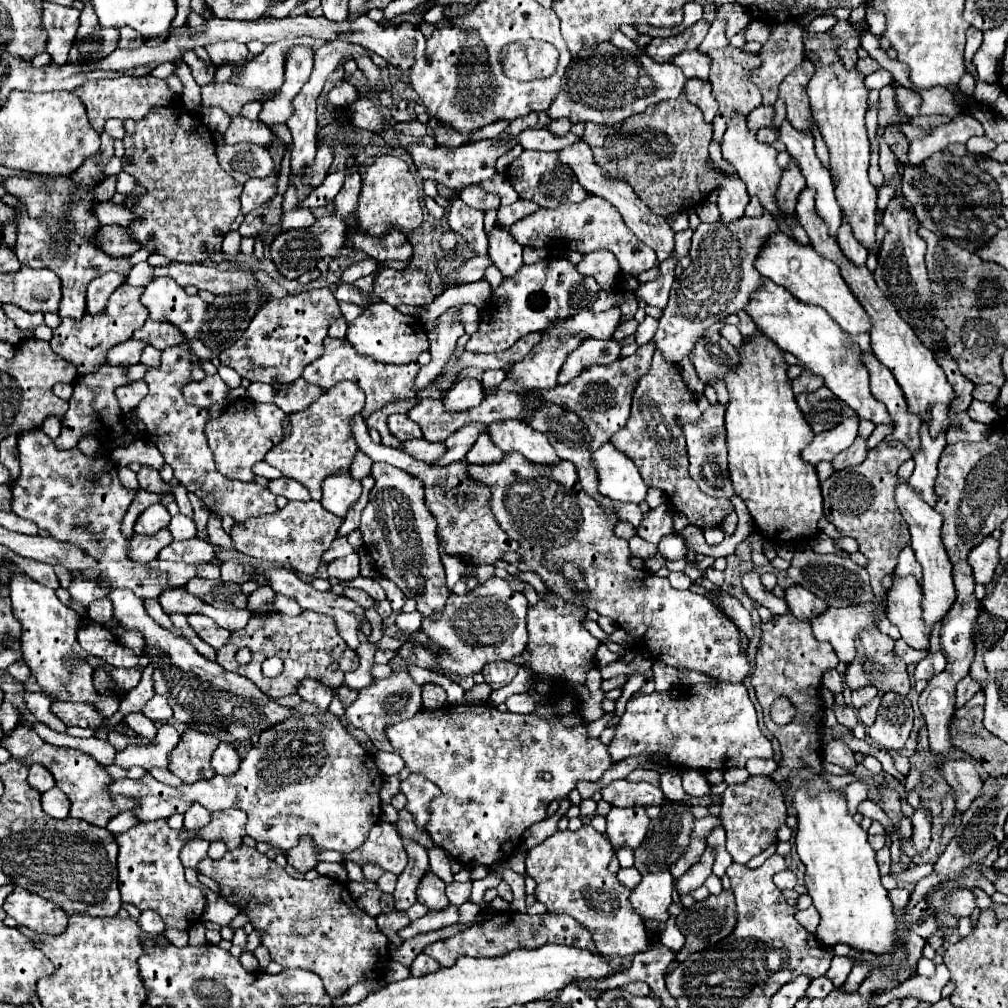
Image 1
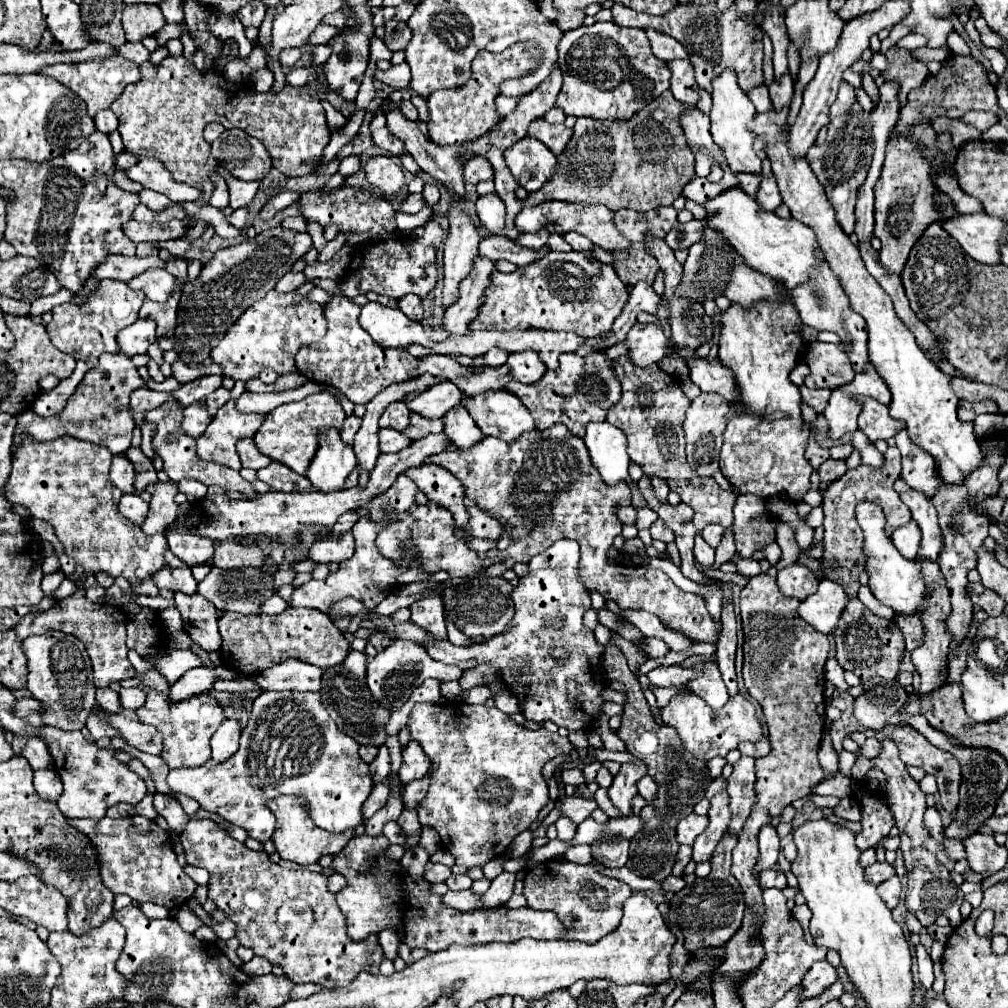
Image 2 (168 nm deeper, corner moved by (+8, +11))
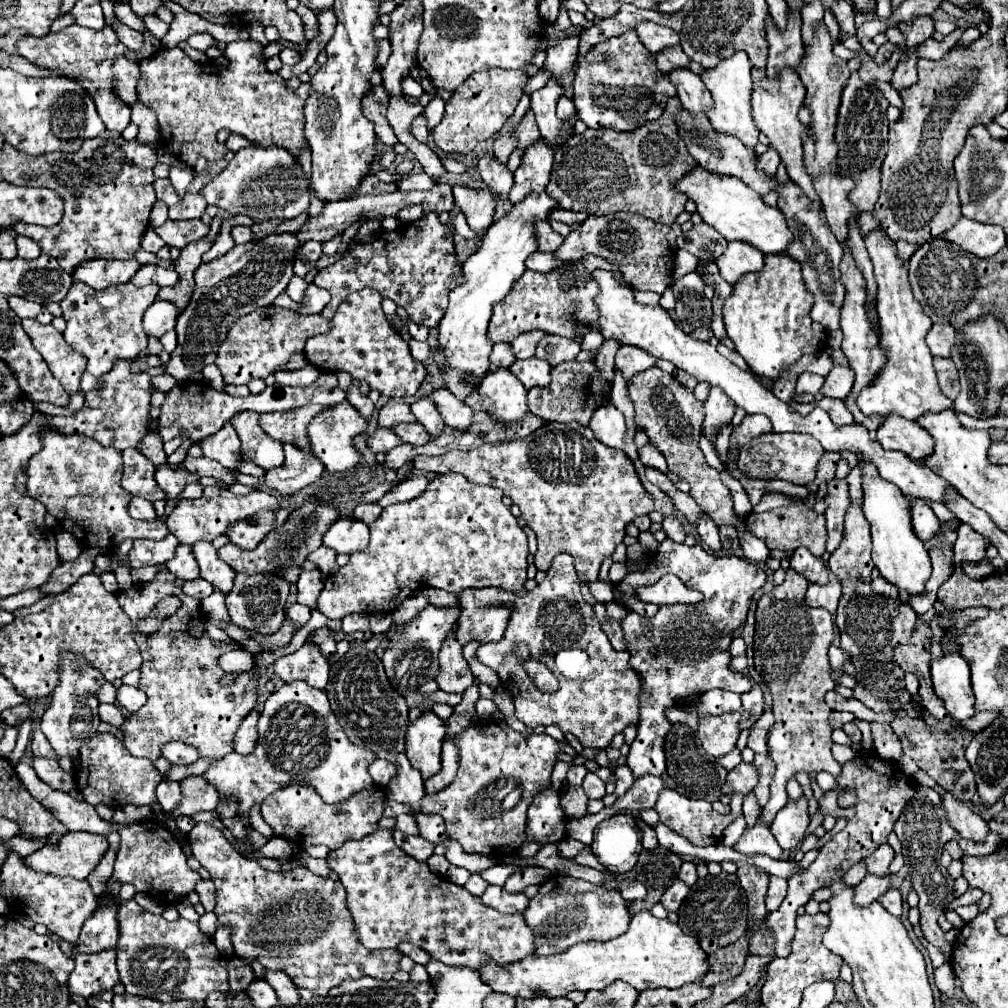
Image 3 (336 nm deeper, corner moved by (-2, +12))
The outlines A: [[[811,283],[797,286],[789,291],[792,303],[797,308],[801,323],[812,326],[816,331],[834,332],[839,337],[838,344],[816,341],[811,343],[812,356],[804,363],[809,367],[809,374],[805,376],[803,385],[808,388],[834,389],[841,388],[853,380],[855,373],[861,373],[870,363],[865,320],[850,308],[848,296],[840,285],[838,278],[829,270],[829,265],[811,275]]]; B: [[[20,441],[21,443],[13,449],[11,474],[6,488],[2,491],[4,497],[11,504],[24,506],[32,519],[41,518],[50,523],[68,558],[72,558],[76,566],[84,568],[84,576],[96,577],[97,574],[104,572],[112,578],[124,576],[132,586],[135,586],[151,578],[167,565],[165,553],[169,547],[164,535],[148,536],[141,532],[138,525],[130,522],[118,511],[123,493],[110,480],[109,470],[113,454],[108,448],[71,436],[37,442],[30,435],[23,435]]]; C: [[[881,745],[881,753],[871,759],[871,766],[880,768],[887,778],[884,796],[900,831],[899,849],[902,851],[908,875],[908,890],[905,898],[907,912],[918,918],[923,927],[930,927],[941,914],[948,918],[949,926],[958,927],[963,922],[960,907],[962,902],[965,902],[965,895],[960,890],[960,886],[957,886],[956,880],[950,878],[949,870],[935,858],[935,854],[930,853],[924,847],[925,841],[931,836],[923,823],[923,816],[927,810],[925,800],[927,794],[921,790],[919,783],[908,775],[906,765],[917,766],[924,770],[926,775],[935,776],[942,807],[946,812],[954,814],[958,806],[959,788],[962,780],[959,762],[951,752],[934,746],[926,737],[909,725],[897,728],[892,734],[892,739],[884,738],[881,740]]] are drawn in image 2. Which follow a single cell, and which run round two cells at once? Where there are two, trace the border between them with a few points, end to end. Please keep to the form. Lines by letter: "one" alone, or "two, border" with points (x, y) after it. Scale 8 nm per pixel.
A: two, border (838, 342), (845, 352), (851, 368), (855, 372)
B: one
C: two, border (892, 738), (899, 757), (906, 764)

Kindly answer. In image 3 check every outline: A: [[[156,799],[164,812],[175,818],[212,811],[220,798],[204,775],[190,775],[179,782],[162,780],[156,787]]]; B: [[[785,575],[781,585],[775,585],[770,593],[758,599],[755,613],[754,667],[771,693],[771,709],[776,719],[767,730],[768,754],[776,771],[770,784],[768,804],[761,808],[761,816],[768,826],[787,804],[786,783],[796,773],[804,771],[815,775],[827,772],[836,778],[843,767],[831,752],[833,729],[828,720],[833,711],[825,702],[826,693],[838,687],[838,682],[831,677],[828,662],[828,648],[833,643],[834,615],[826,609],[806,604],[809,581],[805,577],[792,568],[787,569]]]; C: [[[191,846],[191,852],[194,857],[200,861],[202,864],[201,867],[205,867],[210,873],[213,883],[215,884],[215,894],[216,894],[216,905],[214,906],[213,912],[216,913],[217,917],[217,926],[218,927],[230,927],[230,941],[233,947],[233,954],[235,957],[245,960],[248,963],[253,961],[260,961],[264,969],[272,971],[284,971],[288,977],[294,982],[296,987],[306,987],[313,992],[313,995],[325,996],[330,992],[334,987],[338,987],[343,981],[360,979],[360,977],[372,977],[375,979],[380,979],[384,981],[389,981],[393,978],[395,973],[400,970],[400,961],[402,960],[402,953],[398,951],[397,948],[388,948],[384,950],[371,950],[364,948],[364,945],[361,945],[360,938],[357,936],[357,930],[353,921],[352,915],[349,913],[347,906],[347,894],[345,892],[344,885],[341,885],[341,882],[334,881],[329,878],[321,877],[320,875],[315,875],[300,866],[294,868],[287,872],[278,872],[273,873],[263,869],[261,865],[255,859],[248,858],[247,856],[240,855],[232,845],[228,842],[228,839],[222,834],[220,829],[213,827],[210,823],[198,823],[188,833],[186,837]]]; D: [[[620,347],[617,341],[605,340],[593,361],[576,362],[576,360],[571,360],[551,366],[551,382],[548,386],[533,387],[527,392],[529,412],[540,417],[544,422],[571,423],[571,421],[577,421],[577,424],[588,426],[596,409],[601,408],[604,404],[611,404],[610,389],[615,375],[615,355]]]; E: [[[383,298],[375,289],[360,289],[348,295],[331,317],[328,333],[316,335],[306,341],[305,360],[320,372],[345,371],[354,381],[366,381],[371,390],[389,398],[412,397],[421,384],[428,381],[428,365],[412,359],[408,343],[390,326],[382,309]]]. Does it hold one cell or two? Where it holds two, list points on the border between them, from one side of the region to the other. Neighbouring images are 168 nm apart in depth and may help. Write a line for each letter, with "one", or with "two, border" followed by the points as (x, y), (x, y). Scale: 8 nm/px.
A: two, border (179, 782), (181, 796), (172, 813)
B: one
C: one
D: two, border (593, 361), (603, 379), (610, 386)
E: one

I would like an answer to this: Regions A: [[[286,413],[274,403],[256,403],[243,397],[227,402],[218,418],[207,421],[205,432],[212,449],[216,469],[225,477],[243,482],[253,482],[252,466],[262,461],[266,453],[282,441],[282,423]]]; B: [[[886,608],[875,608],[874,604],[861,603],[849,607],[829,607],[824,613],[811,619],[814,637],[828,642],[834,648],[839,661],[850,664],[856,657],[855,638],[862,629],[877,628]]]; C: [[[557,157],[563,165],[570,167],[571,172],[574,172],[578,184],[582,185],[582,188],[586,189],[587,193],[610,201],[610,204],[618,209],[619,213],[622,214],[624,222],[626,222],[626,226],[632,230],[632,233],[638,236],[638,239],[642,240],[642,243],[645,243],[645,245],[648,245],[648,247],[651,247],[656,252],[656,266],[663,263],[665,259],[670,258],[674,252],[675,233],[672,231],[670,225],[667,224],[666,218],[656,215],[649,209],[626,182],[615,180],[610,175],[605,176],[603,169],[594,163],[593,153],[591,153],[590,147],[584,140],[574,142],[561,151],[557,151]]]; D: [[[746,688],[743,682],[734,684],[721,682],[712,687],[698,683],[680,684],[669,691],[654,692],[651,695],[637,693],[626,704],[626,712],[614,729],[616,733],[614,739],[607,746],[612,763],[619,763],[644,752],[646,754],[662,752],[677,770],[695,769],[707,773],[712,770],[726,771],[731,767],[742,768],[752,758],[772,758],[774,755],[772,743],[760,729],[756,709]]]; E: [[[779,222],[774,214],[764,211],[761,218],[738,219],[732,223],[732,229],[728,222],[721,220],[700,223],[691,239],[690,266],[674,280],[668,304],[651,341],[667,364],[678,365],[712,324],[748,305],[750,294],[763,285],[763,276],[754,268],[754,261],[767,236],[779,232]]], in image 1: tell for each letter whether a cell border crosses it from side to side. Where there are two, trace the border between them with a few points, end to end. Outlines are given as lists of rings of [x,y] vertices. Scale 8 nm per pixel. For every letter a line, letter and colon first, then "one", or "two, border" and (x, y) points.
A: one
B: one
C: one
D: one
E: one

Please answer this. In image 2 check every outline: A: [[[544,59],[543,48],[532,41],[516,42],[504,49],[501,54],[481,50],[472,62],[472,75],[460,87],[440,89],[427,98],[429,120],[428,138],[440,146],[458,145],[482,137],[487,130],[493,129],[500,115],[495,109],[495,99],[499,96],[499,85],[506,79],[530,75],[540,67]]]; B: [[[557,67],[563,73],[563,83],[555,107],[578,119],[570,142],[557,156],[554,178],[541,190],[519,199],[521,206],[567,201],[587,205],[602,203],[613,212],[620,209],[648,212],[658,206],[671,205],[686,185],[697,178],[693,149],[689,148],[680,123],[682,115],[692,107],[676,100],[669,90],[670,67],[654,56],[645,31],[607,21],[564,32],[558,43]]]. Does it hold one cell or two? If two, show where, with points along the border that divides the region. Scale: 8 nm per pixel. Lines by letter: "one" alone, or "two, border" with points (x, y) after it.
A: one
B: two, border (668, 89), (665, 89), (628, 119), (607, 120), (589, 116), (578, 118)

